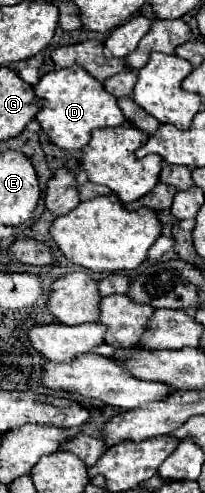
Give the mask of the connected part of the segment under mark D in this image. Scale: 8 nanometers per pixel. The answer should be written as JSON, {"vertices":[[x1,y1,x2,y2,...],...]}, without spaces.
{"vertices":[[82,66,60,68,44,74,34,86,36,96,42,100,42,108,36,114,42,130,50,140,64,150,82,150,92,136,92,130,106,126,122,126,126,118,116,104,116,98,106,92,104,84,94,80]]}

